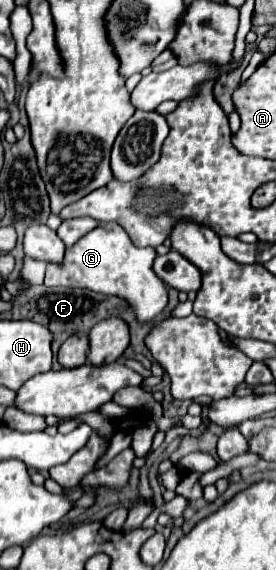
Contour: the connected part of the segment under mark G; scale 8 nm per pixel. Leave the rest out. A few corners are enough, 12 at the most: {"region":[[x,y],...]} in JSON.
{"region":[[98,224],[46,264],[44,286],[128,300],[138,320],[166,308],[156,250]]}

